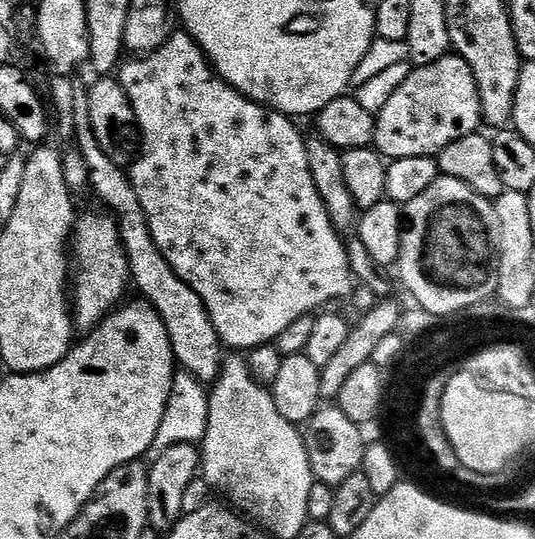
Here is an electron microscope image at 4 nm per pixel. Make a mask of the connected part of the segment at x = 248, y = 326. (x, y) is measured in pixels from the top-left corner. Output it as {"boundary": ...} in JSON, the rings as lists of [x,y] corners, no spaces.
{"boundary":[[[185,29],[175,30],[174,35],[168,37],[168,41],[164,41],[164,45],[160,45],[160,49],[156,49],[150,55],[134,57],[131,58],[131,60],[131,63],[126,61],[121,64],[120,72],[122,71],[122,75],[120,74],[120,82],[126,91],[126,96],[132,101],[132,109],[138,118],[138,130],[142,137],[142,145],[138,158],[134,160],[128,171],[130,183],[136,189],[136,197],[140,197],[140,205],[144,205],[144,213],[148,217],[148,225],[152,229],[152,237],[156,241],[160,253],[164,253],[168,265],[172,265],[172,269],[176,269],[176,277],[180,277],[180,281],[184,281],[184,285],[191,287],[193,291],[196,292],[196,297],[200,297],[200,301],[204,301],[204,309],[208,313],[208,317],[212,317],[212,325],[216,325],[219,340],[221,340],[227,348],[235,347],[235,349],[238,350],[235,352],[248,353],[253,347],[259,347],[265,343],[274,343],[280,337],[280,333],[284,333],[284,329],[288,329],[288,325],[313,316],[315,312],[322,309],[317,309],[317,307],[322,307],[325,303],[332,302],[333,299],[339,298],[338,300],[341,300],[343,297],[349,296],[352,291],[352,276],[350,274],[350,262],[346,256],[346,243],[340,232],[332,225],[332,221],[328,217],[328,209],[324,209],[324,201],[320,201],[320,193],[316,193],[316,181],[312,181],[312,169],[308,165],[306,139],[304,135],[298,132],[298,127],[294,124],[297,122],[289,115],[282,115],[278,111],[272,111],[269,107],[264,107],[261,103],[244,97],[235,87],[224,82],[223,79],[214,72],[213,67],[210,66],[210,61],[206,58],[206,54],[200,49],[198,42],[196,42]]]}

